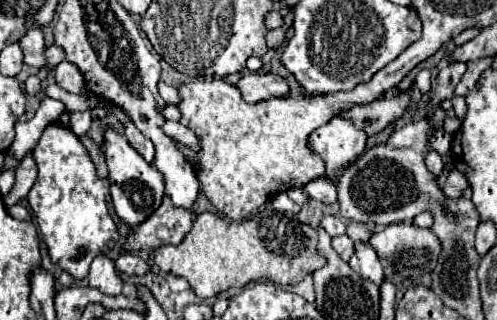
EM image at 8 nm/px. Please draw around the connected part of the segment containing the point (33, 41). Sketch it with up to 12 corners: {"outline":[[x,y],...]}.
{"outline":[[39,27],[19,41],[25,63],[45,67],[45,43]]}

